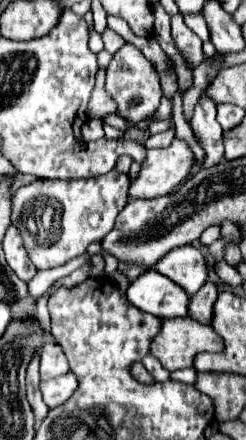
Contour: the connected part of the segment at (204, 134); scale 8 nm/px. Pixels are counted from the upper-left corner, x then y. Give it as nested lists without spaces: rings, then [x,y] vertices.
[[[202,96],[198,100],[190,126],[194,130],[194,136],[200,144],[200,148],[206,154],[202,168],[210,168],[210,166],[218,164],[224,158],[224,144],[222,144],[224,130],[216,120],[214,104],[210,104],[210,100],[206,100],[206,96]]]

